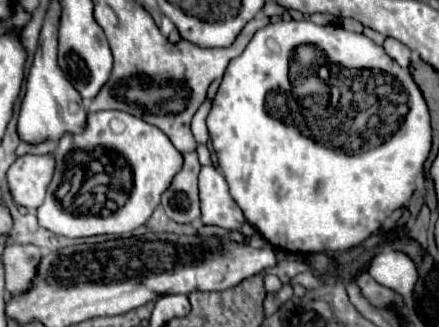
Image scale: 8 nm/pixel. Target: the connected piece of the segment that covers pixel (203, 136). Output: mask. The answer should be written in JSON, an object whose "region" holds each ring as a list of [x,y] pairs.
{"region":[[[207,98],[201,108],[197,110],[197,114],[193,116],[193,122],[191,122],[191,130],[193,130],[193,136],[197,140],[197,144],[207,144],[209,142],[209,132],[207,132],[207,114],[211,110],[211,98]]]}

